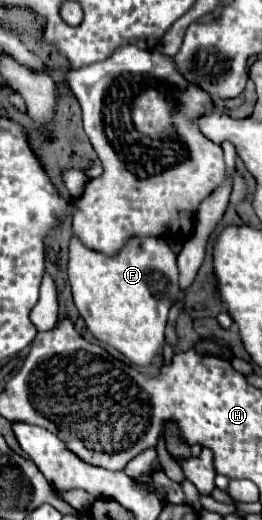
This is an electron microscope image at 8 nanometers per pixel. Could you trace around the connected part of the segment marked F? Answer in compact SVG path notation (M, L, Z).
M78 236L70 238L68 246L68 280L72 286L74 304L84 318L88 330L100 342L116 348L136 366L148 366L154 354L164 346L164 328L168 322L168 312L172 302L178 298L178 266L176 256L168 248L164 238L130 238L122 250L114 256L98 254L80 242Z

